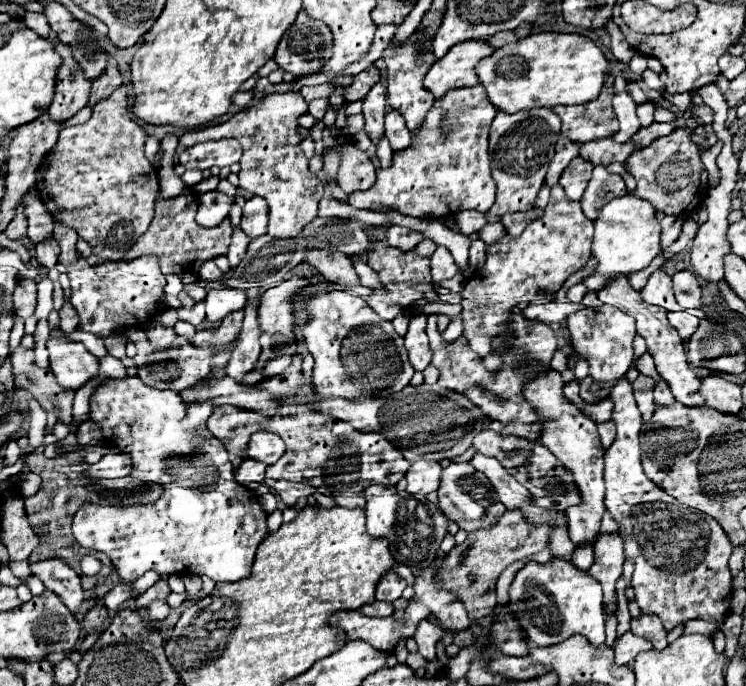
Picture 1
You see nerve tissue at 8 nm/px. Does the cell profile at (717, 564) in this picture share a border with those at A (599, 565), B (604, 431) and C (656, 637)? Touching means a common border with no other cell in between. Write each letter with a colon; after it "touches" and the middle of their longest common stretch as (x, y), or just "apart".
A: touches (622, 546)
B: touches (615, 435)
C: touches (658, 617)

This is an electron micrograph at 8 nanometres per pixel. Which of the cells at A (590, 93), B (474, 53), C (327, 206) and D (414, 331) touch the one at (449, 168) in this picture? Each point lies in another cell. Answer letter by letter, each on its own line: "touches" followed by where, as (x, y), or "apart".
A: touches (487, 95)
B: touches (456, 87)
C: touches (352, 206)
D: apart

